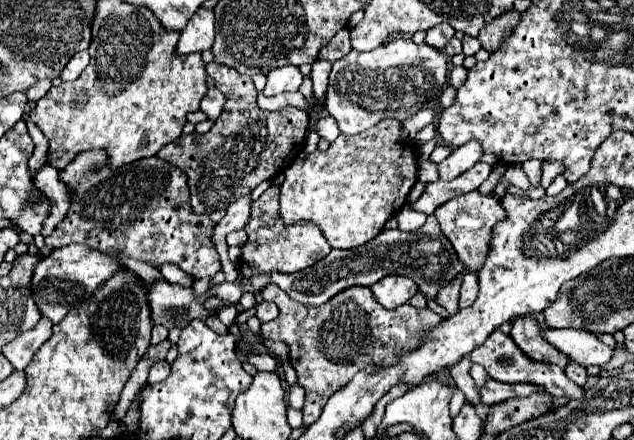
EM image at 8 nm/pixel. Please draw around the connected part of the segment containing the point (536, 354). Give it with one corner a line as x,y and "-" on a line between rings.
522,317
522,319
514,321
510,337
518,345
518,349
524,351
526,357
530,357
534,361
542,361
542,363
550,363
550,365
558,365
558,367
566,369
570,359
566,359
566,355
558,353
550,343
546,343
540,337
540,333
542,333
542,329
538,327
538,323
534,319

